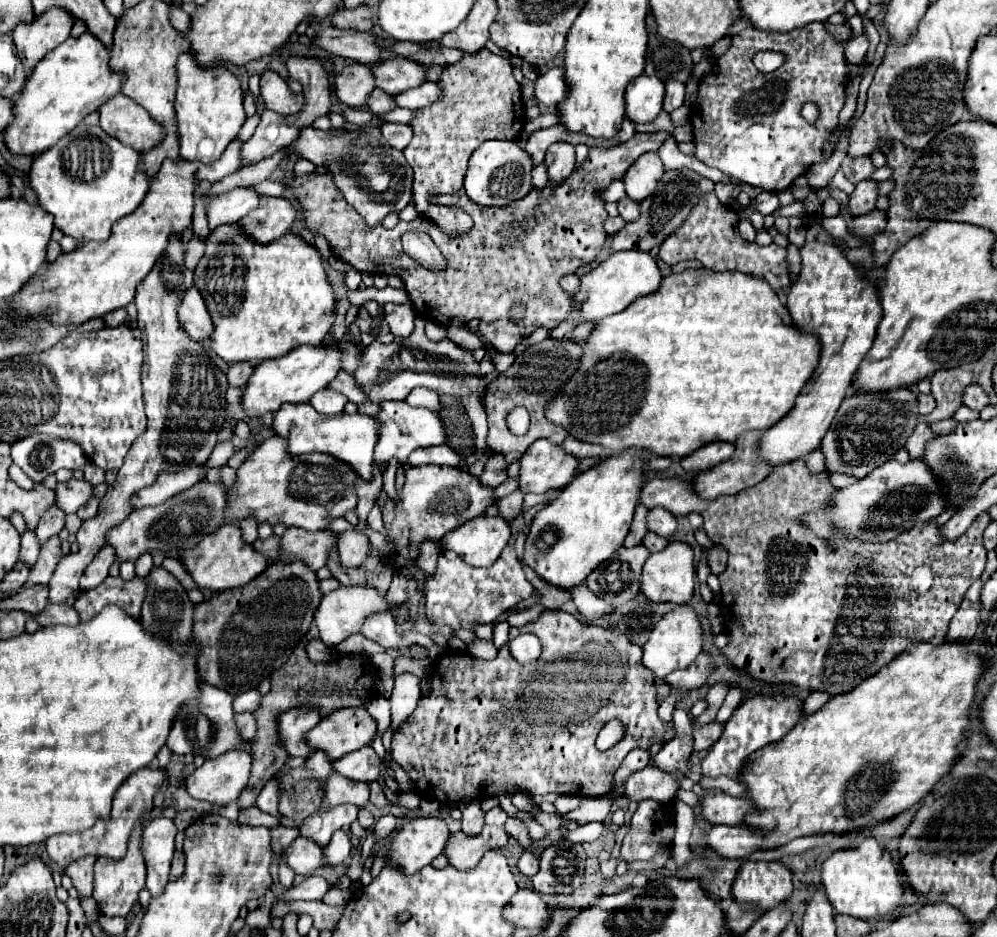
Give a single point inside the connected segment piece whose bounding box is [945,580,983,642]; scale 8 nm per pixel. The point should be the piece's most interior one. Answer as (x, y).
(965, 622)

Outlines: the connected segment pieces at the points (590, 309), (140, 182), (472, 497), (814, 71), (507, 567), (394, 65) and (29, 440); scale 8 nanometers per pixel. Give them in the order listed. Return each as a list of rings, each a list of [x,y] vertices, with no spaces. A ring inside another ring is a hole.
[[[615,252],[605,262],[597,264],[593,270],[579,276],[579,280],[581,280],[579,290],[571,294],[571,302],[579,308],[581,324],[581,322],[599,322],[605,316],[621,312],[639,296],[655,292],[661,284],[661,272],[649,252]]]
[[[79,124],[53,148],[35,156],[29,186],[63,234],[77,242],[107,240],[113,222],[131,214],[149,190],[149,178],[137,170],[137,164],[139,154],[133,148],[107,136],[99,126]]]
[[[437,464],[409,466],[405,470],[405,484],[401,492],[385,498],[383,534],[387,536],[387,546],[385,550],[375,550],[375,546],[369,546],[369,556],[359,568],[375,574],[383,570],[399,572],[407,560],[415,560],[421,554],[421,544],[425,540],[439,542],[447,532],[459,528],[471,518],[481,516],[487,506],[495,504],[491,492],[491,488],[481,486],[481,482],[467,470]]]
[[[819,22],[783,34],[765,34],[747,28],[733,36],[731,48],[715,62],[711,76],[703,76],[699,80],[699,94],[689,114],[693,124],[695,158],[699,158],[707,166],[719,168],[737,184],[749,184],[767,192],[787,190],[797,176],[805,174],[815,162],[821,162],[823,142],[829,130],[839,122],[839,110],[843,108],[847,86],[847,64],[843,46],[845,42],[837,42]],[[761,50],[781,52],[785,56],[783,66],[771,74],[759,72],[751,60],[755,52]],[[807,100],[819,104],[821,116],[815,124],[803,124],[803,120],[799,120],[799,110]]]
[[[507,546],[499,560],[489,568],[473,568],[459,560],[451,550],[443,550],[437,564],[437,574],[427,576],[425,582],[425,612],[429,624],[443,630],[473,630],[477,624],[493,624],[503,612],[521,600],[531,598],[533,586],[527,582],[521,562],[515,556],[515,548]]]
[[[393,56],[383,60],[381,64],[373,64],[371,72],[375,76],[375,86],[387,94],[403,92],[405,88],[415,88],[425,82],[425,66],[401,56]]]
[[[31,434],[11,446],[11,460],[21,466],[31,480],[41,482],[59,468],[83,468],[87,456],[73,440]]]

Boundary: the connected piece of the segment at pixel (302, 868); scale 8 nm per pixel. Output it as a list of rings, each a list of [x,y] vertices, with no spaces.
[[[297,836],[287,848],[285,848],[287,866],[295,874],[309,876],[323,868],[323,850],[317,844],[311,844],[305,836]]]

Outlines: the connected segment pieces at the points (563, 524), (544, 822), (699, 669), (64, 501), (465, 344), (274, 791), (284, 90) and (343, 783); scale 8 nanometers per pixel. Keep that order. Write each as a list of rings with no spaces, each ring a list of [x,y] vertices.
[[[635,448],[621,452],[621,456],[611,456],[575,476],[575,480],[561,490],[559,498],[539,510],[533,518],[525,540],[523,562],[547,584],[563,590],[571,590],[585,582],[601,562],[623,546],[639,500],[639,488],[645,482],[645,460],[647,452]]]
[[[531,798],[531,806],[535,806],[537,810],[535,810],[535,820],[549,832],[549,830],[559,830],[559,826],[561,826],[561,818],[557,818],[555,814],[547,814],[547,812],[543,812],[539,806],[537,806],[537,802]]]
[[[703,652],[691,666],[687,666],[679,672],[671,672],[671,676],[665,676],[665,684],[671,690],[695,690],[705,684],[705,680],[709,678],[711,672],[713,672],[713,668],[711,668],[709,656]]]
[[[77,478],[59,482],[55,488],[55,504],[65,514],[73,514],[91,498],[91,494],[93,494],[91,488],[93,486],[87,480],[77,480]]]
[[[457,326],[447,328],[447,338],[451,342],[455,342],[457,346],[461,346],[463,350],[469,350],[469,352],[473,352],[477,348],[483,348],[483,342],[479,340],[479,336],[471,330],[467,330],[467,328],[457,328]]]
[[[269,780],[269,782],[263,786],[263,790],[259,792],[255,806],[257,806],[259,810],[271,814],[271,816],[279,816],[277,804],[279,804],[279,786],[275,784],[275,780]]]
[[[273,70],[261,74],[261,96],[265,108],[279,114],[297,114],[303,106],[303,96],[291,92],[287,82]]]
[[[339,774],[327,776],[323,782],[323,802],[321,810],[335,808],[337,804],[355,804],[363,808],[369,802],[369,786],[367,784],[355,784],[351,780],[343,780]]]

